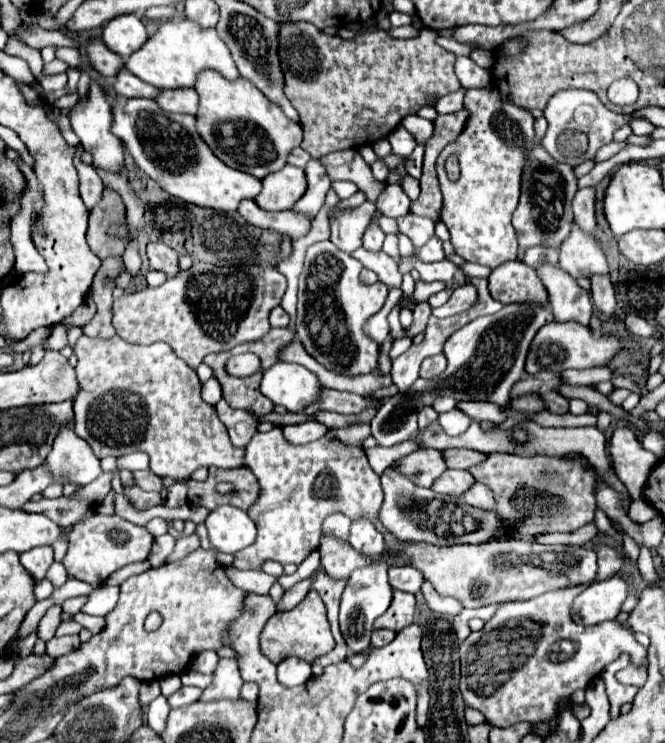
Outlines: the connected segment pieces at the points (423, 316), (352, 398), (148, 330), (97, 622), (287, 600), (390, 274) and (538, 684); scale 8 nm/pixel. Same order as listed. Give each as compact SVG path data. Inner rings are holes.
M418 303L418 305L412 309L412 313L414 313L414 321L412 321L412 325L404 331L408 337L416 337L418 333L422 333L422 331L426 329L426 323L428 323L428 317L430 317L432 309L430 309L428 303Z
M322 387L320 399L316 403L310 403L306 409L302 409L304 415L312 415L316 411L336 411L336 413L360 413L368 405L376 401L362 401L360 395L350 391L339 391Z
M194 263L186 273L166 279L164 285L156 289L144 289L140 293L122 295L114 301L114 329L116 333L128 341L138 345L150 345L154 341L168 343L174 353L188 363L188 367L196 369L196 365L202 363L204 353L218 353L218 351L230 351L232 347L248 341L258 341L270 331L268 313L276 305L280 305L282 295L286 291L286 277L276 267L264 267L264 265L252 265L248 271L234 271L230 275L218 275L212 277L210 285L210 269L204 269L202 263Z
M82 611L74 615L74 620L81 624L83 628L88 629L92 635L98 634L105 625L104 617L86 615L85 613L82 613Z
M316 569L306 581L300 581L294 587L290 587L288 591L284 591L282 599L276 605L276 611L290 611L292 607L296 607L304 599L304 595L308 595L308 591L312 589L312 579L316 579L318 573L320 573L320 569Z
M358 247L354 253L352 253L354 259L358 259L364 267L372 269L382 283L386 285L400 285L402 283L402 275L398 273L398 265L396 261L386 255L384 251L366 251L364 247Z
M588 585L564 587L560 591L550 591L528 601L504 603L482 631L470 633L468 639L460 645L460 693L466 705L482 711L486 721L494 727L512 727L522 721L548 721L556 713L558 699L570 697L576 689L586 689L592 679L598 677L600 671L618 655L628 653L632 665L642 667L646 663L646 649L634 639L634 633L624 623L612 619L592 627L580 627L580 623L572 619L572 603L576 595L584 591L584 587Z

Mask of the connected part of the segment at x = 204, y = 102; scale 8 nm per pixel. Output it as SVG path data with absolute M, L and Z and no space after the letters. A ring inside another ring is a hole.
M204 69L196 79L200 107L196 129L212 153L228 167L264 179L286 165L288 153L302 143L302 127L290 121L278 105L268 101L248 79L224 79L218 71Z

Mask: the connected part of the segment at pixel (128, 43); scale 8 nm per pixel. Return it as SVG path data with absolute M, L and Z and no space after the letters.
M118 15L104 23L102 41L110 51L128 59L148 39L144 23L136 15Z

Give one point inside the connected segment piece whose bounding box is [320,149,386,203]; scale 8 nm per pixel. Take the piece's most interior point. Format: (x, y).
(348, 165)

